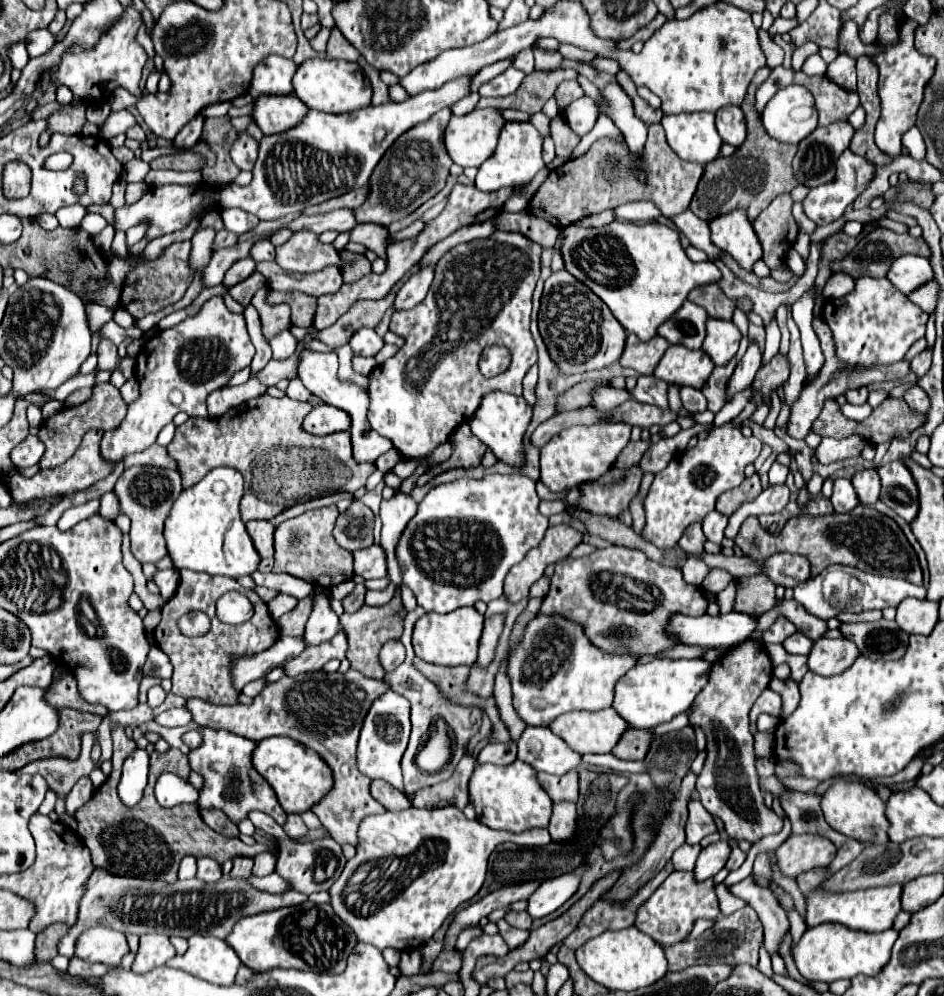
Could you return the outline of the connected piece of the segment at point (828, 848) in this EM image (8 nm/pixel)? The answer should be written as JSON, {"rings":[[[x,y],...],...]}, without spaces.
{"rings":[[[791,835],[777,847],[777,863],[783,875],[797,877],[813,867],[827,867],[837,855],[837,847],[821,835]]]}

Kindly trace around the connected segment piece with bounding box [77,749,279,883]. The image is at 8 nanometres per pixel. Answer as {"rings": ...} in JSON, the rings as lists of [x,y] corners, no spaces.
{"rings":[[[169,749],[167,753],[153,751],[150,755],[149,775],[145,795],[143,799],[133,807],[125,807],[117,797],[117,767],[107,777],[107,781],[95,791],[95,795],[85,803],[81,809],[77,809],[77,837],[85,843],[85,847],[91,851],[93,865],[101,865],[103,869],[109,869],[111,873],[125,873],[131,877],[145,877],[145,879],[163,879],[167,883],[177,881],[177,869],[179,861],[185,855],[193,857],[213,857],[215,861],[223,863],[233,857],[255,857],[257,853],[273,853],[279,849],[279,845],[267,845],[267,843],[253,843],[245,845],[237,837],[227,837],[223,833],[217,833],[205,825],[205,821],[199,815],[197,804],[180,804],[173,808],[163,808],[153,795],[155,781],[161,773],[171,771],[179,777],[189,779],[189,761],[187,755],[183,755],[179,749]]]}

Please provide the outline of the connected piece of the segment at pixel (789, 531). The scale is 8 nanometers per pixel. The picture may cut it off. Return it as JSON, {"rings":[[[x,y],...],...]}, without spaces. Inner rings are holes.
{"rings":[[[857,505],[851,513],[829,513],[821,517],[795,515],[785,523],[785,527],[777,535],[767,533],[759,525],[757,517],[749,517],[749,521],[741,525],[735,537],[735,545],[743,551],[743,555],[753,555],[757,563],[765,563],[773,553],[779,551],[805,555],[811,563],[811,577],[817,577],[825,567],[839,563],[853,565],[863,571],[879,571],[891,577],[915,577],[915,585],[923,585],[917,555],[909,545],[907,537],[903,539],[903,531],[899,529],[899,525],[887,515],[867,505]]]}

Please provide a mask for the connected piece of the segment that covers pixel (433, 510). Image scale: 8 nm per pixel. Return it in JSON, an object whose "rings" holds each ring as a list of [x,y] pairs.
{"rings":[[[519,473],[487,475],[485,479],[459,479],[431,489],[421,501],[413,521],[407,525],[401,545],[397,545],[403,583],[415,593],[417,603],[425,611],[449,613],[463,605],[475,605],[477,601],[489,603],[491,599],[501,597],[503,579],[509,569],[517,565],[529,549],[541,543],[549,527],[547,519],[539,513],[539,501],[535,481]]]}

